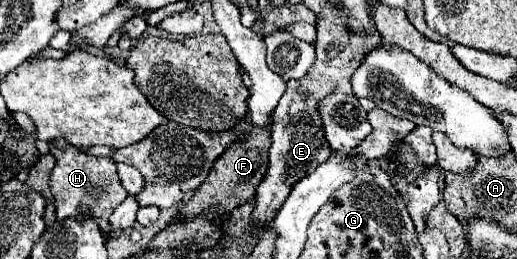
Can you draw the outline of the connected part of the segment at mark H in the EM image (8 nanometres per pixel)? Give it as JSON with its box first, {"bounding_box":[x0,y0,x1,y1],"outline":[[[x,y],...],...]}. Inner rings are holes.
{"bounding_box":[48,145,128,235],"outline":[[[50,145],[50,153],[56,157],[56,165],[52,169],[48,185],[50,185],[52,197],[54,197],[58,221],[64,221],[70,217],[80,219],[82,217],[80,205],[84,205],[88,209],[88,213],[92,215],[92,219],[96,221],[96,225],[102,229],[102,233],[108,235],[112,231],[110,215],[128,197],[128,191],[124,189],[124,185],[120,183],[120,177],[116,173],[116,163],[110,157],[90,155],[74,145],[68,145],[64,149]]]}

